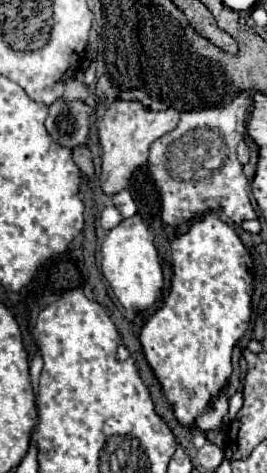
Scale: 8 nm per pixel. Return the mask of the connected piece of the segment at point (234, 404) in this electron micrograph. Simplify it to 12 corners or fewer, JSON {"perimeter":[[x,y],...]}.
{"perimeter":[[243,392],[229,399],[224,421],[229,423],[236,417],[243,404]]}

